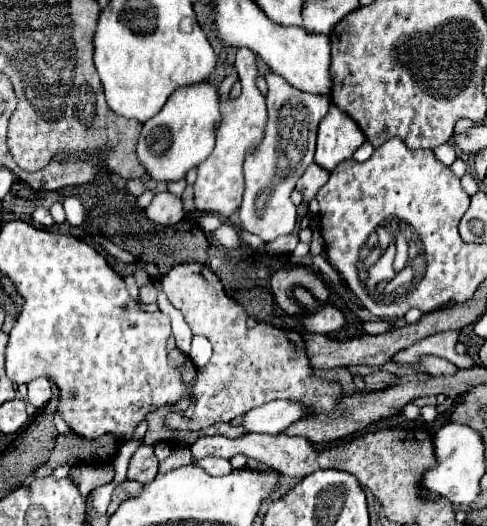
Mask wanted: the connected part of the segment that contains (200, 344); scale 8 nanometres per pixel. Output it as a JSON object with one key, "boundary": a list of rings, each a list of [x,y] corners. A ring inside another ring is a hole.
{"boundary":[[[195,336],[193,342],[191,342],[189,358],[195,362],[195,366],[205,366],[205,362],[209,362],[209,358],[211,358],[209,340],[203,338],[203,336]]]}

